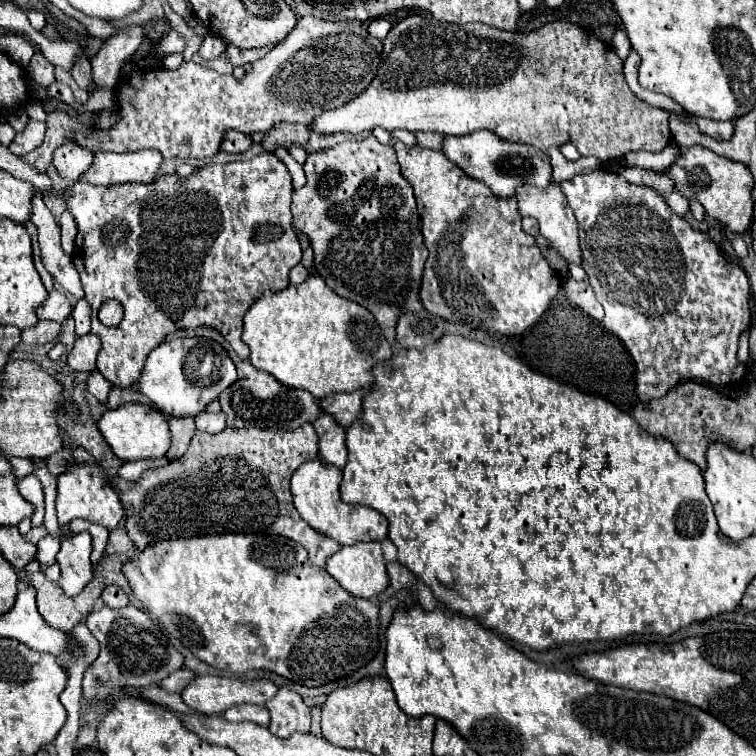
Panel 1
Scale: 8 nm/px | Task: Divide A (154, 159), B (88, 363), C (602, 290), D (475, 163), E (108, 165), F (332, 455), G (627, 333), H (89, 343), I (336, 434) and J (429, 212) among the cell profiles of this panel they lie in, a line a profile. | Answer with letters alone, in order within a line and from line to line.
A E
B H
C G
D
F I
J

